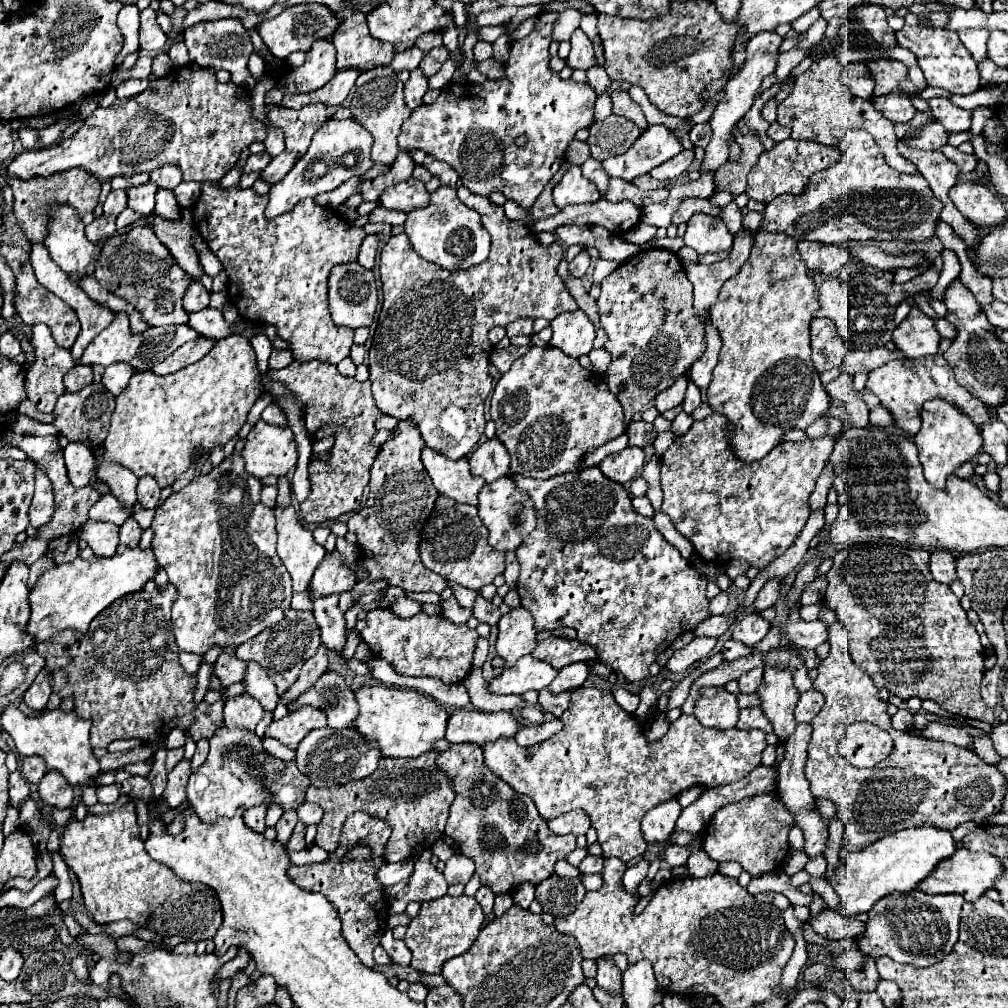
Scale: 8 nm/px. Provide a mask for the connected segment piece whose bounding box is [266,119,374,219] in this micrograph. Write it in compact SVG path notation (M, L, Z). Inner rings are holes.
M328 119L320 131L316 131L310 149L300 157L294 169L276 185L272 185L268 197L270 203L266 207L266 217L274 219L286 211L290 211L298 201L306 197L316 197L326 191L334 191L338 185L348 181L350 177L362 177L374 163L370 157L372 135L356 123L354 119Z

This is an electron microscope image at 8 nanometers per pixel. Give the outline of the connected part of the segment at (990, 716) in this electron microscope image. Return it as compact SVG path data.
M860 543L840 549L832 569L826 573L828 589L824 601L836 611L838 619L848 627L850 653L860 669L864 669L878 689L886 689L900 699L932 699L948 713L968 719L994 723L994 711L980 697L980 681L984 675L984 649L980 637L970 625L960 599L948 585L940 585L928 571L930 553L926 549L892 545L892 543Z

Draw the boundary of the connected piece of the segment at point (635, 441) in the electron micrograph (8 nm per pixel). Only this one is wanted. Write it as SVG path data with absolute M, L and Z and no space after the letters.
M632 421L626 435L628 435L628 445L634 445L634 447L646 447L646 445L654 443L654 439L656 439L654 425L644 423L644 421L638 421L638 423Z

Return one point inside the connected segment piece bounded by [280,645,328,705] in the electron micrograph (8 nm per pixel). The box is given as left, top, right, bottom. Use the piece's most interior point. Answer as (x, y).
(318, 664)

